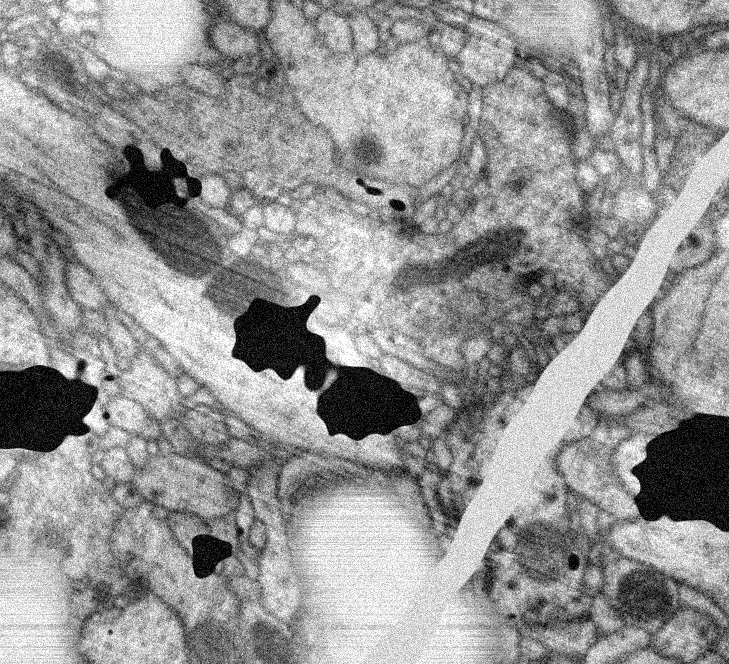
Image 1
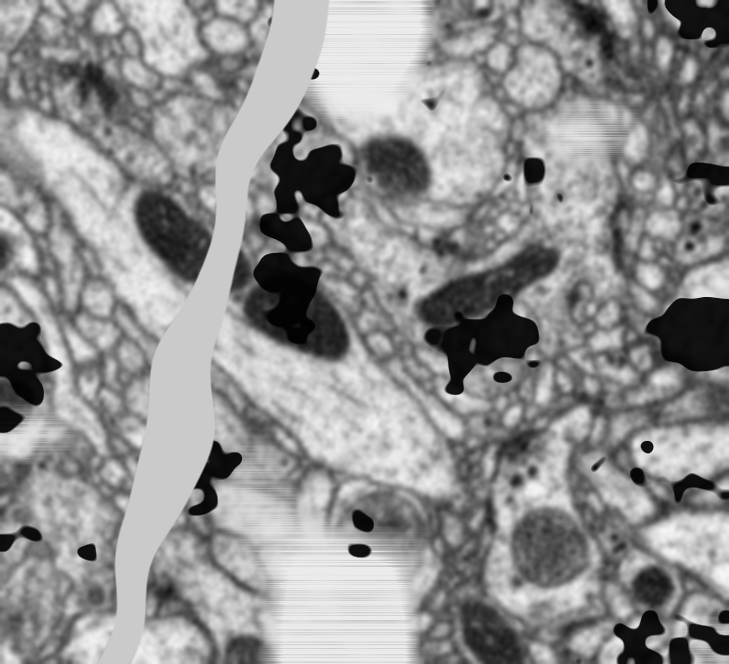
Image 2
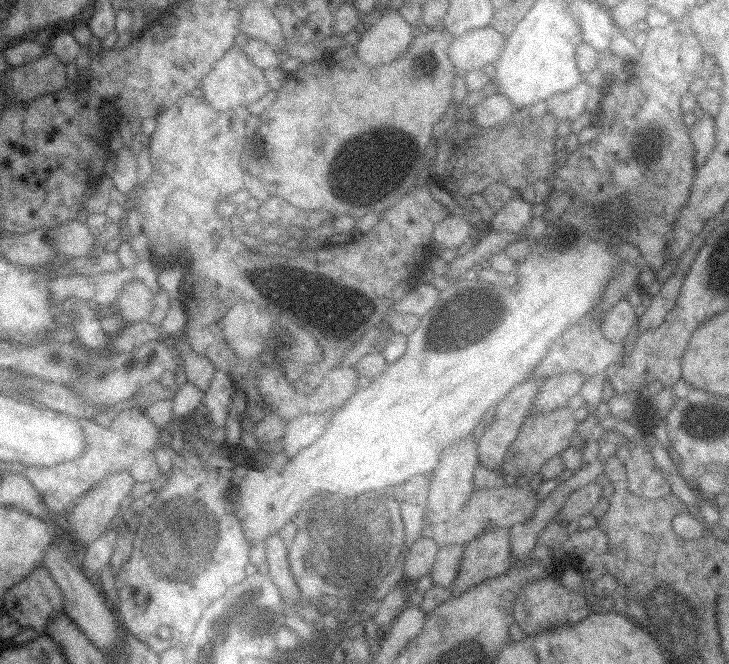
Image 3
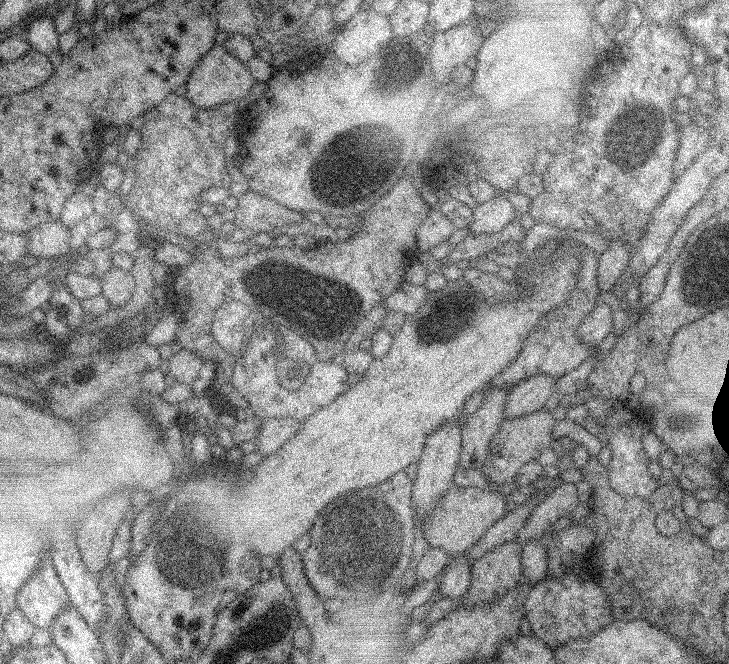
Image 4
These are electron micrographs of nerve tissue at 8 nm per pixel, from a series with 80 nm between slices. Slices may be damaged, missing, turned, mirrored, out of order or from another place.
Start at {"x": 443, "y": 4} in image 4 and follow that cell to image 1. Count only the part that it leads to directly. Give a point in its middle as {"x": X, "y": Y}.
{"x": 248, "y": 1}

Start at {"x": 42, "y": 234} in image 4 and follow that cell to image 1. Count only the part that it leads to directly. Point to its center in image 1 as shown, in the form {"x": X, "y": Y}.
{"x": 636, "y": 205}

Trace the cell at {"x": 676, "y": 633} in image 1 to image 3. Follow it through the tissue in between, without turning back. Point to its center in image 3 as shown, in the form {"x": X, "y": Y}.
{"x": 31, "y": 602}

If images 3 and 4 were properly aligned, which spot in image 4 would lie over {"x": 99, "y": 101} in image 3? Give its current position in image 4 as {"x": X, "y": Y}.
{"x": 84, "y": 97}

